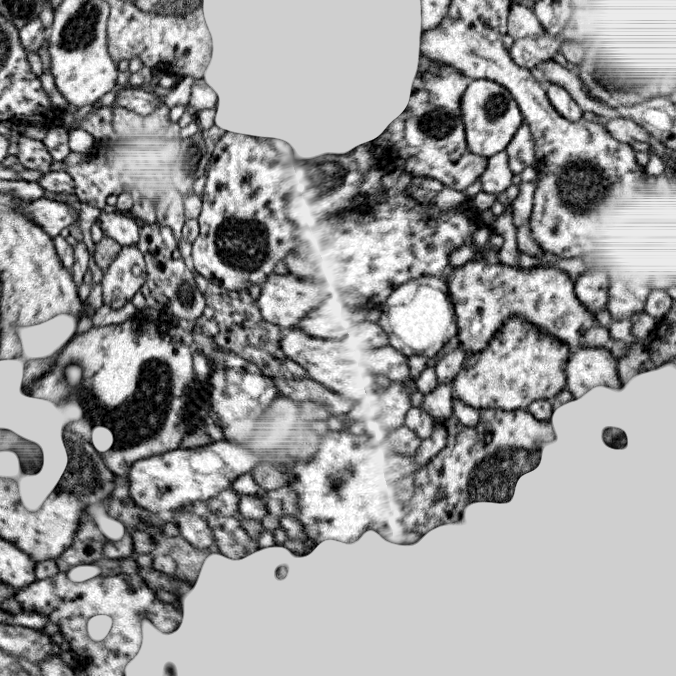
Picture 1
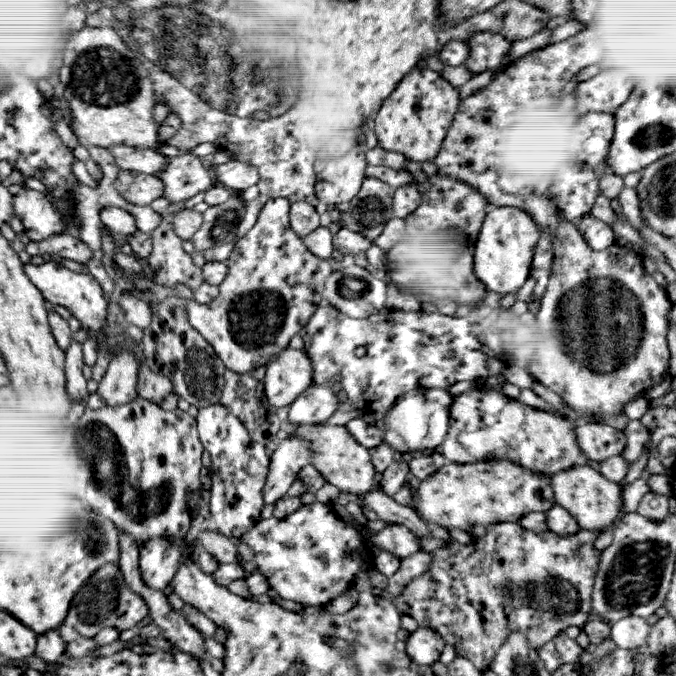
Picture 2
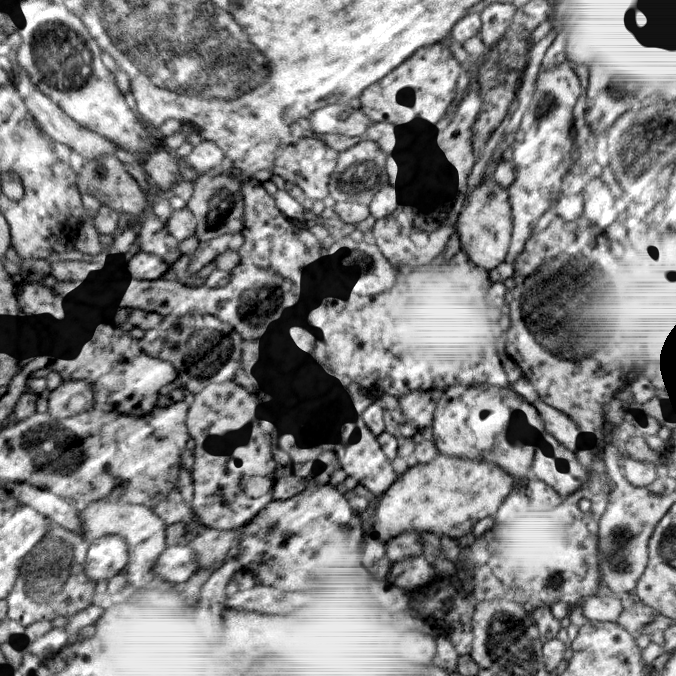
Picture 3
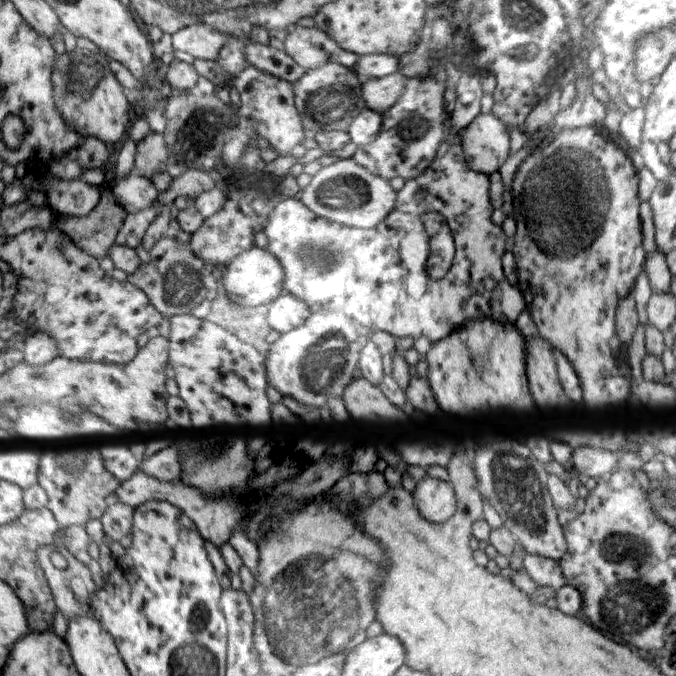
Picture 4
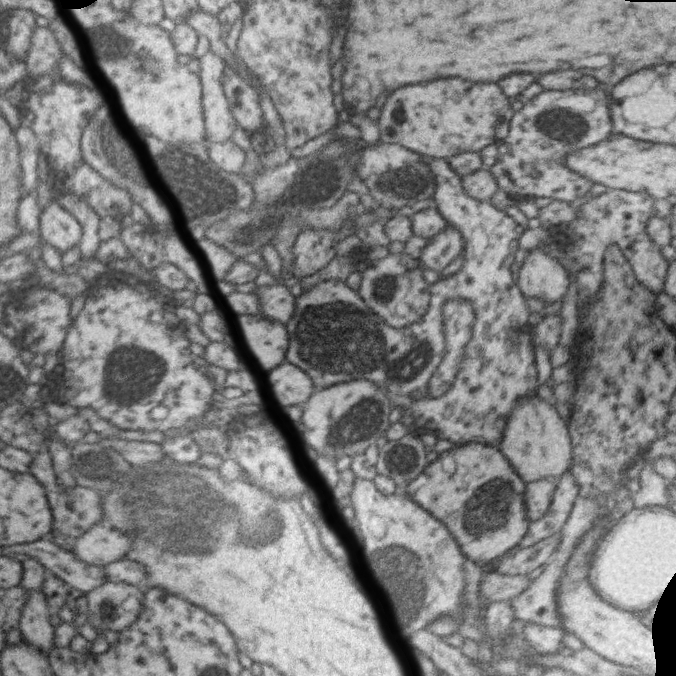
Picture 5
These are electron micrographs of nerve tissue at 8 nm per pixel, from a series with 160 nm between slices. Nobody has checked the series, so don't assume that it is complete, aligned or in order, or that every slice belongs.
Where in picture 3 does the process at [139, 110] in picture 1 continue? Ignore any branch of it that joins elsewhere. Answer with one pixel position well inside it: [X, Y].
[49, 118]

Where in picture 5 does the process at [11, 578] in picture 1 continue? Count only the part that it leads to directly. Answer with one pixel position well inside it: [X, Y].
[1, 573]

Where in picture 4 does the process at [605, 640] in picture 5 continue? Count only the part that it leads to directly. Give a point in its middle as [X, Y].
[575, 238]

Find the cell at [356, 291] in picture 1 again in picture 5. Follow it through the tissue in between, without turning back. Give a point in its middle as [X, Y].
[334, 339]

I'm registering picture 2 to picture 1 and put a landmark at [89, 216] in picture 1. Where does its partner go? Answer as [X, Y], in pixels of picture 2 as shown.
[79, 288]

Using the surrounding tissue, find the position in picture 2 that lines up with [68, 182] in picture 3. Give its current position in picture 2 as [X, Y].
[88, 177]

